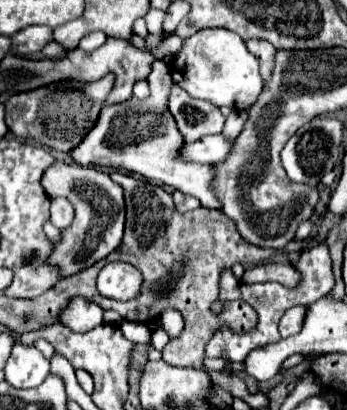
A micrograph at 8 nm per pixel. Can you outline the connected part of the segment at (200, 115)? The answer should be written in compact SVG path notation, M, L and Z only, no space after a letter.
M173 84L169 94L169 112L177 122L177 130L185 142L195 142L207 134L219 134L225 118L219 108L205 100L191 98L181 86Z

